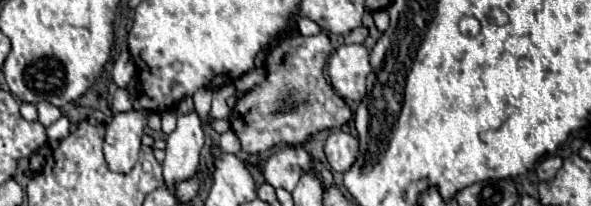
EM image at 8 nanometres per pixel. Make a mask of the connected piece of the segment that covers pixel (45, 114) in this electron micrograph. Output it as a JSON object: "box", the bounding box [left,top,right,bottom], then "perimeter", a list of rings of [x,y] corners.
{"box":[36,101,62,127],"perimeter":[[[46,101],[36,103],[36,109],[38,109],[38,121],[40,121],[44,127],[50,127],[56,119],[62,117],[62,111],[60,111],[56,105],[46,103]]]}

